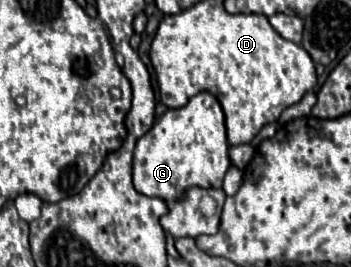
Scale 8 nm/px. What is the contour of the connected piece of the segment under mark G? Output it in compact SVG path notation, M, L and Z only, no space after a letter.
M200 92L190 98L190 102L176 110L166 110L146 132L134 150L134 188L144 196L162 198L166 202L182 200L184 192L192 186L200 188L222 188L222 178L230 168L228 156L228 140L224 126L224 112L218 100L210 92Z

